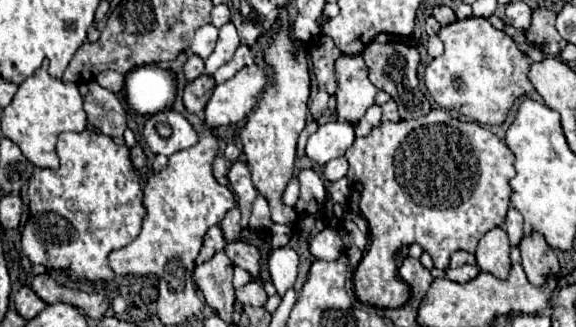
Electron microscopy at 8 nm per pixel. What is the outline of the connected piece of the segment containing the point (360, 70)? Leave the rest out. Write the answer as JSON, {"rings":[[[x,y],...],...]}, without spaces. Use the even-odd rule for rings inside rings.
{"rings":[[[361,54],[341,56],[335,62],[337,72],[337,116],[357,124],[375,102],[377,88],[367,78],[367,66]]]}

